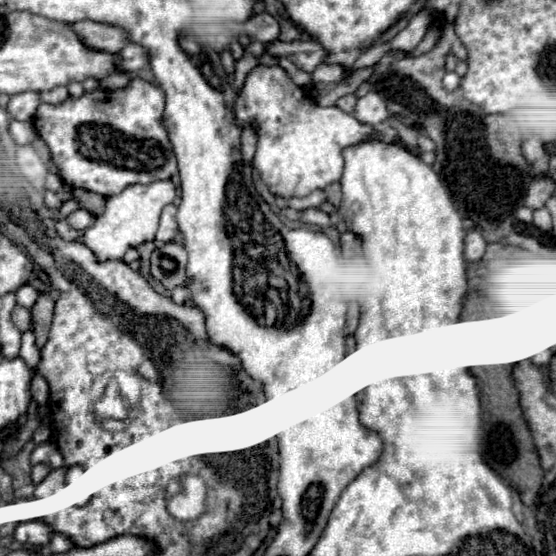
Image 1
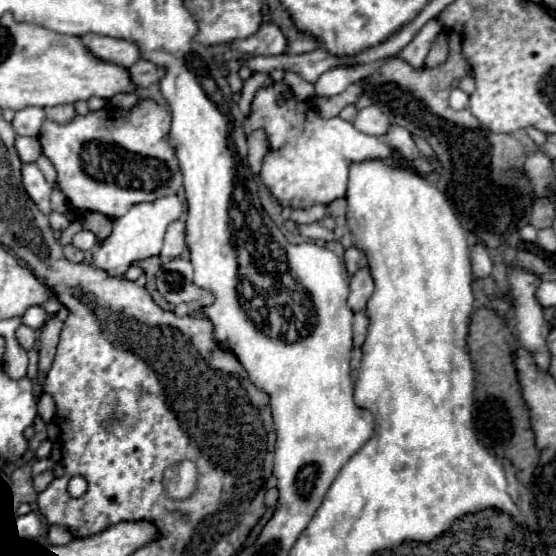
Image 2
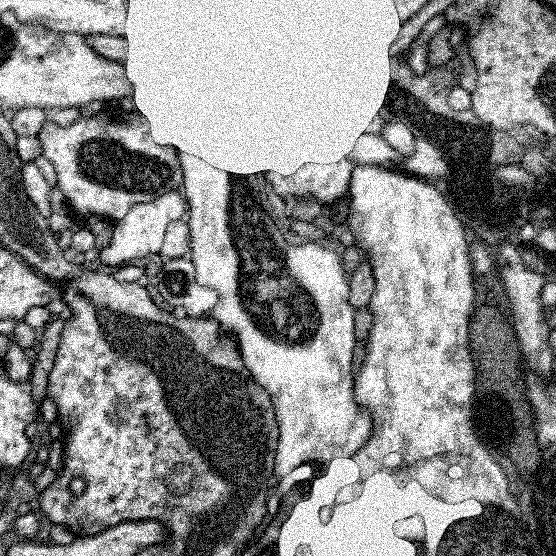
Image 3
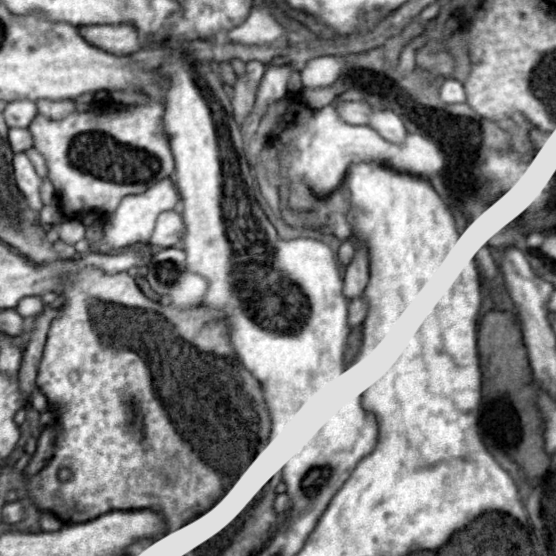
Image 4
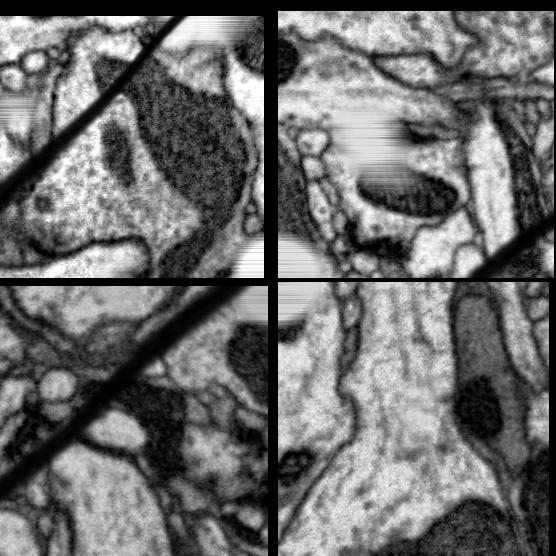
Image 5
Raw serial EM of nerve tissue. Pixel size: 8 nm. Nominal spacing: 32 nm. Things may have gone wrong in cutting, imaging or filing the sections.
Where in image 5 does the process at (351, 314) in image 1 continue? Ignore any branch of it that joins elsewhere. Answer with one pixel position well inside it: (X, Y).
(352, 311)

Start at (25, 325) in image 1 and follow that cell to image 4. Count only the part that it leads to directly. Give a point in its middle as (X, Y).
(10, 322)

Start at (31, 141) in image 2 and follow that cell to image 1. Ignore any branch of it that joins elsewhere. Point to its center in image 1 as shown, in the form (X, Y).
(23, 133)

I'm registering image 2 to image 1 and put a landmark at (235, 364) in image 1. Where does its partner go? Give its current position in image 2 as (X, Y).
(238, 374)

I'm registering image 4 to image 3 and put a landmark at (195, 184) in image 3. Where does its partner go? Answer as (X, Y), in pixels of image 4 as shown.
(186, 175)

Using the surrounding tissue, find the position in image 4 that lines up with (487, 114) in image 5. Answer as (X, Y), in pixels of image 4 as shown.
(187, 78)

